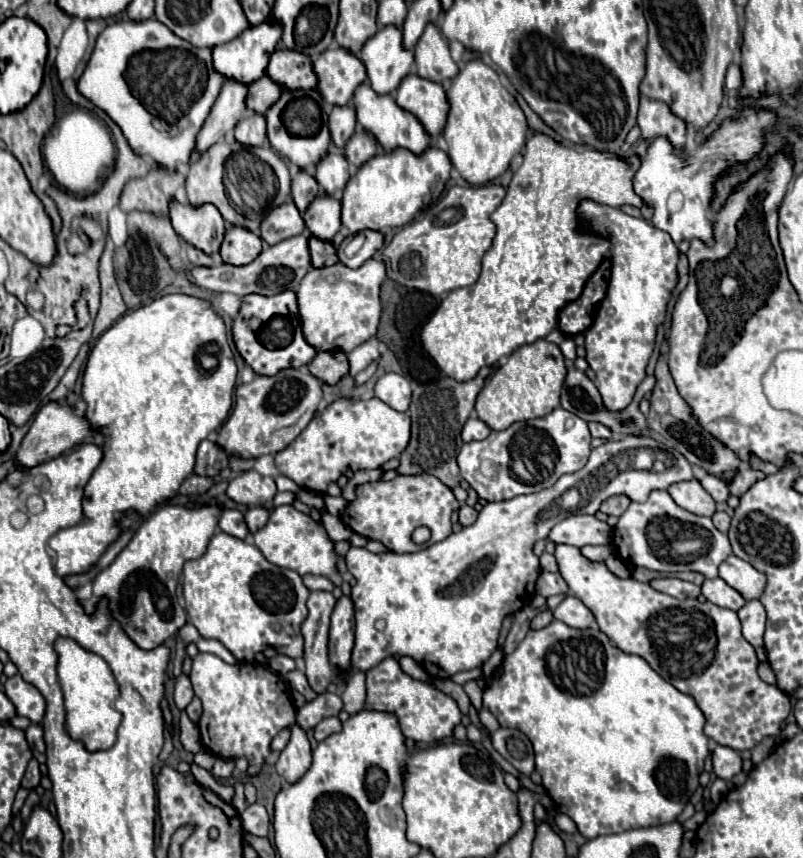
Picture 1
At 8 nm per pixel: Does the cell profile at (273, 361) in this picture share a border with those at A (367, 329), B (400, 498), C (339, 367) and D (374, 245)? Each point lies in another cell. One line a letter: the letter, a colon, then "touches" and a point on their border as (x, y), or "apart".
A: touches (301, 325)
B: apart
C: touches (312, 358)
D: apart

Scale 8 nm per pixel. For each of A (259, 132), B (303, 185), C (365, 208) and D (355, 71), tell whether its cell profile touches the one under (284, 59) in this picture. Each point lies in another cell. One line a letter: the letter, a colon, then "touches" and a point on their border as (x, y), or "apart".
A: apart
B: apart
C: apart
D: touches (315, 74)

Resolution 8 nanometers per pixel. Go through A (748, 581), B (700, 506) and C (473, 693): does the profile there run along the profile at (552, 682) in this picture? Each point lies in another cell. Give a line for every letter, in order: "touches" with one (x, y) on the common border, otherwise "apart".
A: apart
B: apart
C: touches (482, 699)

